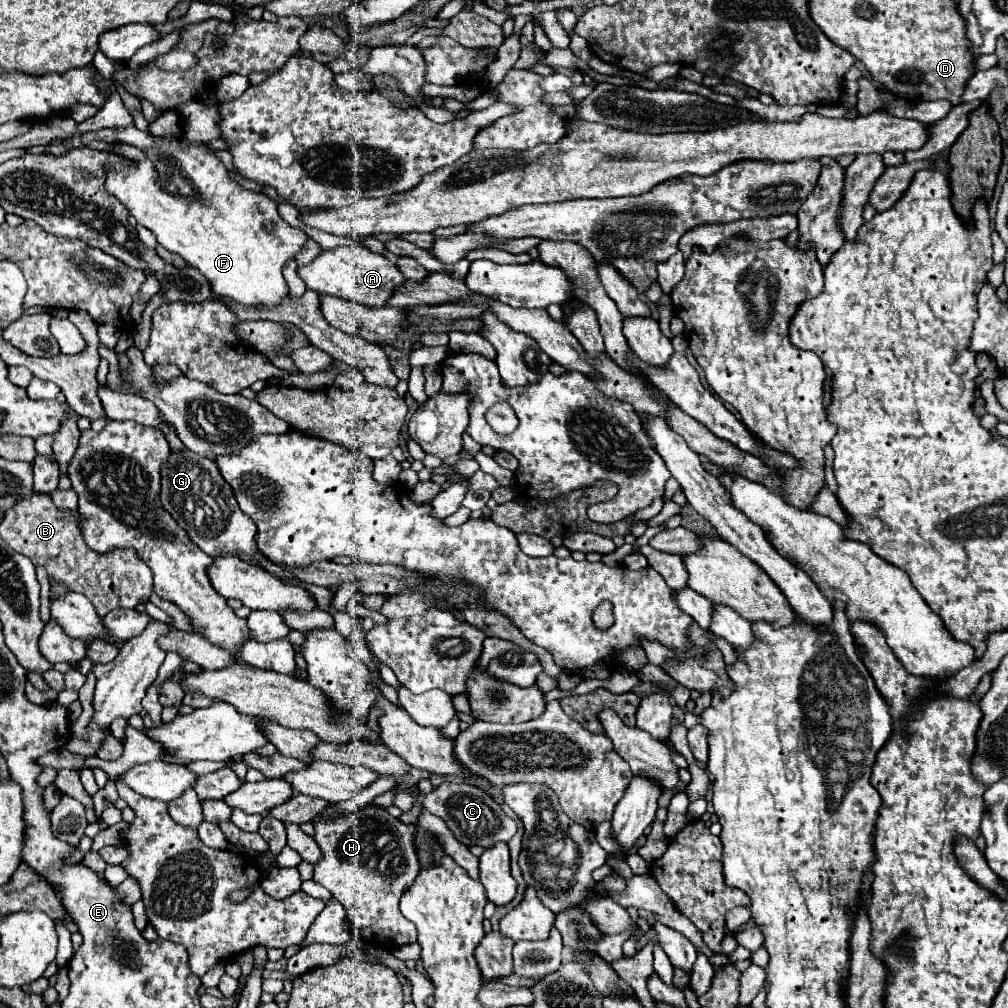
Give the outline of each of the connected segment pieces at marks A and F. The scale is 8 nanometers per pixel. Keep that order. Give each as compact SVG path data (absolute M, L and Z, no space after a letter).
M341 246L335 250L321 252L309 266L299 268L299 276L307 284L307 288L317 290L319 294L339 296L343 300L353 300L363 306L383 308L387 300L395 294L399 286L403 286L403 274L399 268L381 254L369 252L365 246Z
M177 138L161 140L163 142L155 148L145 150L147 160L137 162L135 168L109 172L105 182L107 192L113 194L141 226L149 228L163 248L179 254L189 266L197 268L211 284L213 294L243 306L279 308L279 302L289 296L283 268L305 248L309 236L301 228L289 226L279 216L277 204L271 198L243 190L235 184L207 144L187 144L187 148L181 148Z

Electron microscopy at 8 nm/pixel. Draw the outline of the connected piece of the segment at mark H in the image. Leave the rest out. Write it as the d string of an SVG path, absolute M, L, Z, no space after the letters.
M329 804L323 810L323 816L317 816L313 822L315 834L313 840L321 848L321 860L315 864L313 880L325 886L347 910L347 916L355 928L355 932L363 938L363 942L371 946L385 946L385 948L399 948L403 944L417 942L415 926L401 914L399 898L403 892L413 884L415 876L419 874L419 856L415 852L415 826L401 822L399 818L391 816L387 808L375 808L375 804L363 806L359 812L349 816L335 816L335 808Z

